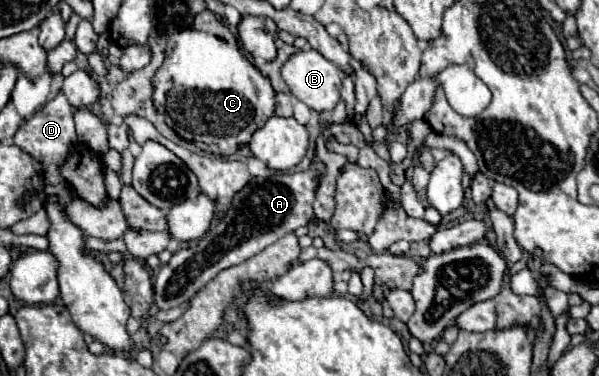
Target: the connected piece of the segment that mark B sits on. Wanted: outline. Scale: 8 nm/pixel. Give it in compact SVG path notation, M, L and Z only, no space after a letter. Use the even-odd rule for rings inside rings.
M310 48L310 50L298 50L296 54L292 54L288 62L282 66L282 78L288 84L290 92L316 112L332 110L340 100L342 70L334 66L330 60L326 60L318 50Z

